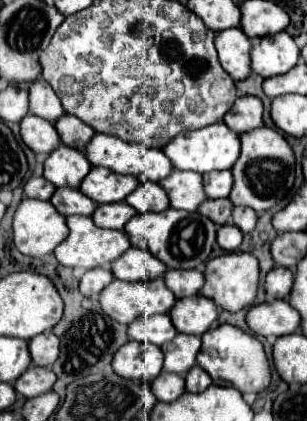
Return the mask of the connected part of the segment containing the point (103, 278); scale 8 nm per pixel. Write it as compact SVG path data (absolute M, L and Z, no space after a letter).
M102 266L96 270L86 270L84 276L80 278L80 292L88 298L96 298L100 294L100 290L104 286L108 286L108 282L112 282L112 280L114 280L114 276L108 266Z

